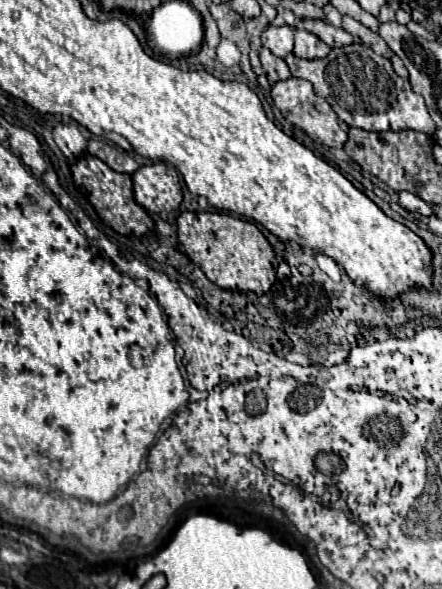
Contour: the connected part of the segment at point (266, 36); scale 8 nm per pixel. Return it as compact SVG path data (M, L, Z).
M279 26L279 28L267 28L263 34L261 34L261 40L263 44L279 58L285 58L291 50L293 50L293 34L295 34L295 28L293 26Z

